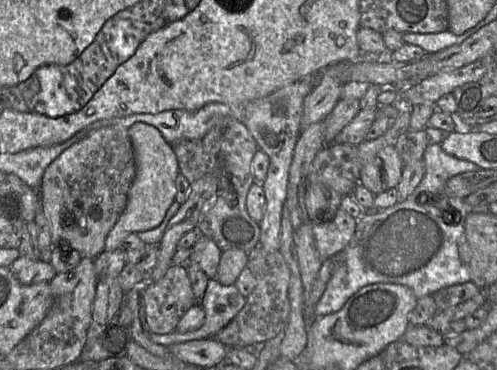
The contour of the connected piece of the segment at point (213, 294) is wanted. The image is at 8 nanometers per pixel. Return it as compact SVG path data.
M209 278L201 300L205 318L199 328L186 333L175 331L168 334L150 333L149 337L154 343L165 347L191 340L213 338L238 314L245 303L246 298L239 292L235 284L222 285L216 278Z

